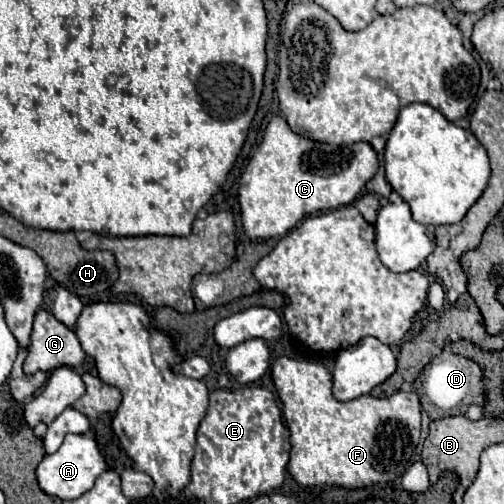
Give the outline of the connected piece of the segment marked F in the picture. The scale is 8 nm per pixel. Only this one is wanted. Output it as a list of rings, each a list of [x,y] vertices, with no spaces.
[[[288,356],[278,358],[272,364],[272,380],[282,400],[282,412],[290,428],[290,462],[288,472],[300,486],[344,486],[360,488],[372,482],[396,480],[412,462],[414,450],[420,440],[420,400],[416,392],[398,390],[390,398],[368,396],[360,400],[340,402],[332,394],[332,374],[324,364],[294,360]]]

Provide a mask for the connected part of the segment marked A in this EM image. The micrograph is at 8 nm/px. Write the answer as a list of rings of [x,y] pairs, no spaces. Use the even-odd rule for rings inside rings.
[[[68,434],[64,438],[64,444],[58,448],[58,452],[44,456],[44,460],[36,468],[36,476],[40,488],[48,496],[56,496],[60,500],[74,500],[86,494],[104,470],[106,470],[106,462],[100,454],[98,442],[86,434]]]

